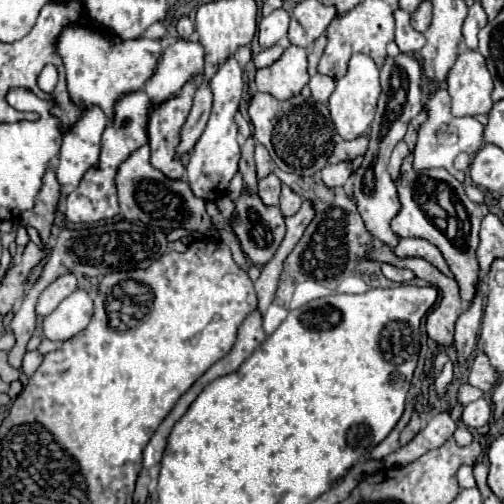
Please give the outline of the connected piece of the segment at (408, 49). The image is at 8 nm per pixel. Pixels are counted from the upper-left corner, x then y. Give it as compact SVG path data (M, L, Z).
M398 10L394 14L394 18L396 18L396 44L398 44L400 52L416 54L424 46L426 38L410 26L410 14L408 12Z

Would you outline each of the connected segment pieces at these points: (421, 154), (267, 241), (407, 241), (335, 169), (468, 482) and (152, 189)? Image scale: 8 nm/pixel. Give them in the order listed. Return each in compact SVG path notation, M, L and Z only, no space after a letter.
M430 84L428 92L430 92L430 100L426 104L428 120L420 128L420 134L418 134L418 144L416 144L416 150L414 150L414 168L416 170L422 170L422 168L444 168L456 180L464 182L464 172L454 170L454 158L460 152L466 152L466 154L472 156L472 154L476 154L480 150L480 146L484 142L482 140L484 126L472 116L462 116L462 118L452 116L450 114L450 96L448 96L446 90L436 90L434 84Z
M246 188L242 190L240 198L234 202L234 216L236 216L236 222L234 222L234 216L230 220L230 226L234 230L234 234L238 236L240 240L240 246L244 250L244 254L252 260L252 264L256 266L264 266L272 256L274 252L278 250L284 234L286 234L286 226L284 226L284 216L280 212L278 206L266 206L258 194L254 192L248 192Z
M400 238L394 248L394 254L396 256L420 256L424 260L430 260L430 264L434 264L442 274L450 272L440 250L424 238Z
M346 162L328 164L328 166L322 170L322 182L324 182L328 188L344 186L350 176L352 176L352 164L346 164Z
M462 466L462 468L458 470L458 486L460 486L460 490L464 490L464 488L474 488L474 486L476 486L476 480L474 480L474 476L472 476L472 466Z
M148 146L138 148L138 152L130 156L130 160L122 162L122 168L118 168L116 186L118 186L120 210L126 216L126 220L154 224L162 230L176 230L182 226L188 232L200 232L200 234L206 234L210 228L214 228L214 222L206 212L208 200L196 198L186 180L172 180L164 176L160 170L156 170L150 164Z

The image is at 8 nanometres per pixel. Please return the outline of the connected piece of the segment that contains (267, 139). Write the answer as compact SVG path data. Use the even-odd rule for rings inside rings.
M254 94L248 114L254 126L254 138L266 146L280 170L294 172L298 176L312 176L328 164L336 130L326 104L316 102L314 98L304 98L302 94L284 102L270 94Z

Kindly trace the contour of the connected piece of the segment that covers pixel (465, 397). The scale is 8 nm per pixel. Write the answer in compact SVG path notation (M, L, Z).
M468 382L458 388L458 404L460 404L460 406L466 406L466 404L470 404L470 402L482 398L482 396L484 396L484 392L478 390L478 388L474 388L474 386L468 384Z

